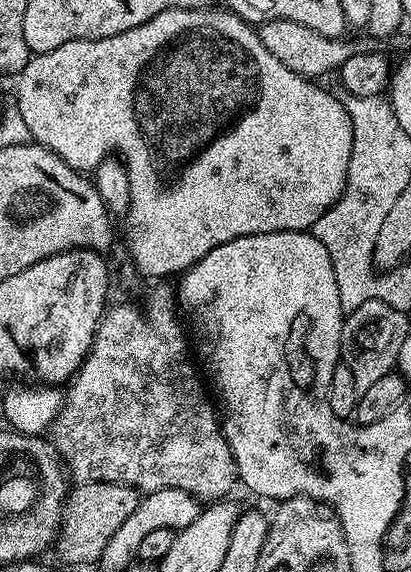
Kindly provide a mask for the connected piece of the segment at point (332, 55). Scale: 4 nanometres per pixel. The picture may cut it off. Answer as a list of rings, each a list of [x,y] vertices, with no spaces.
[[[290,19],[263,21],[257,29],[257,36],[284,66],[309,78],[318,78],[316,76],[330,70],[337,71],[342,62],[346,62],[347,58],[352,58],[354,54],[377,52],[380,48],[379,39],[369,32],[352,37],[331,37],[318,34],[317,31]]]

